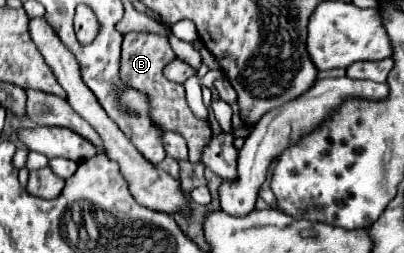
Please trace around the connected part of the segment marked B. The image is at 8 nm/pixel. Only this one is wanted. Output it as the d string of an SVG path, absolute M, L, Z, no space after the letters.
M131 32L123 36L123 52L121 52L121 78L127 86L145 92L151 98L151 118L159 122L165 130L175 130L187 140L189 146L189 162L199 164L201 152L211 140L211 128L207 120L199 120L185 100L185 88L177 82L171 82L163 76L163 68L167 62L175 58L175 52L169 46L169 40L161 34L139 34Z

